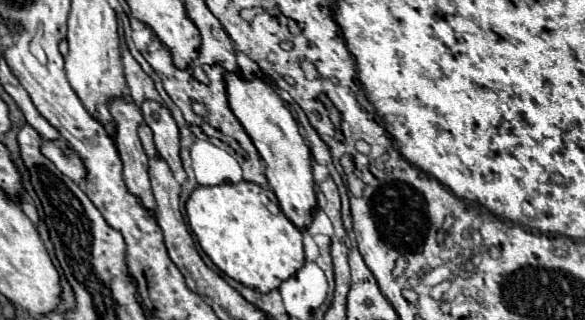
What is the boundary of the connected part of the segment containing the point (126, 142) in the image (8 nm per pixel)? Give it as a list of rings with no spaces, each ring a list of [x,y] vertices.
[[[122,99],[122,103],[114,103],[110,111],[114,111],[114,119],[116,119],[114,139],[116,139],[120,159],[124,163],[126,189],[138,199],[138,203],[146,211],[154,213],[156,201],[150,189],[146,153],[142,151],[142,143],[138,143],[138,123],[144,123],[142,113],[128,99]]]

